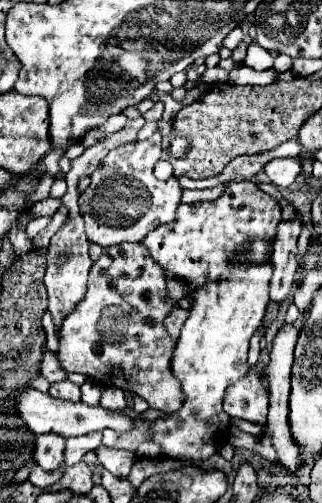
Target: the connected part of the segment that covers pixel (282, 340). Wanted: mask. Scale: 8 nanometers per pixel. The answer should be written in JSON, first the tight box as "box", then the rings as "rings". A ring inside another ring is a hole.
{"box":[228,318,303,472],"rings":[[[303,318],[297,320],[297,324],[285,324],[279,334],[275,336],[271,358],[267,364],[267,374],[269,374],[269,416],[267,416],[267,426],[265,434],[261,440],[256,440],[250,434],[244,433],[235,427],[231,427],[228,441],[235,447],[244,447],[255,451],[263,460],[277,462],[289,472],[297,472],[303,466],[301,450],[297,448],[297,442],[293,440],[291,428],[289,428],[289,392],[291,392],[291,364],[293,364],[293,348],[297,342],[297,336],[301,332]]]}

